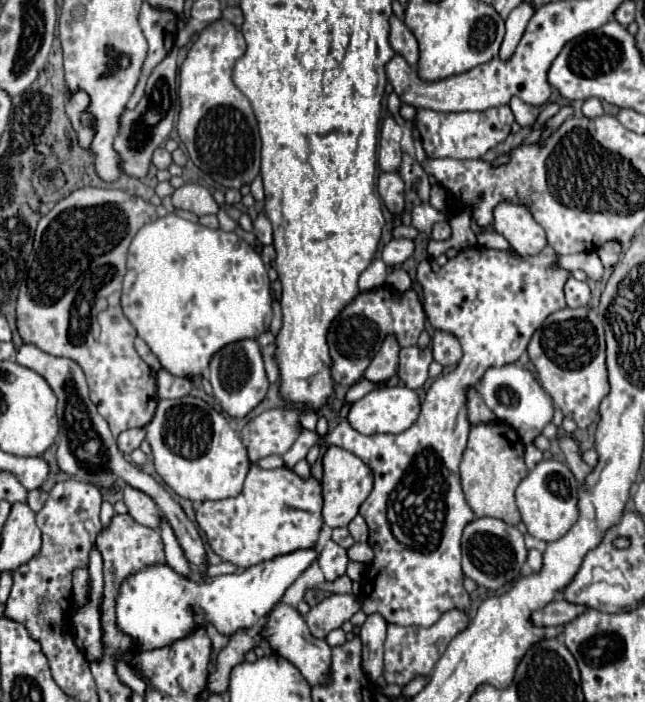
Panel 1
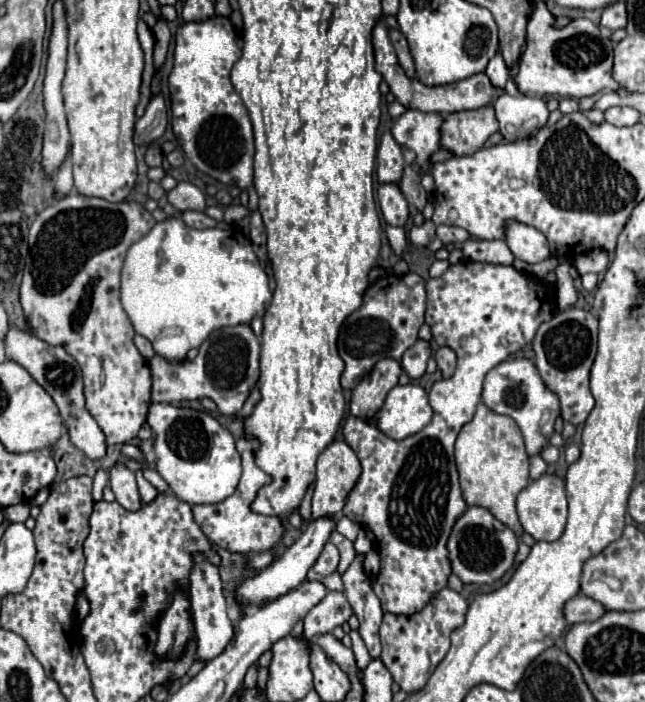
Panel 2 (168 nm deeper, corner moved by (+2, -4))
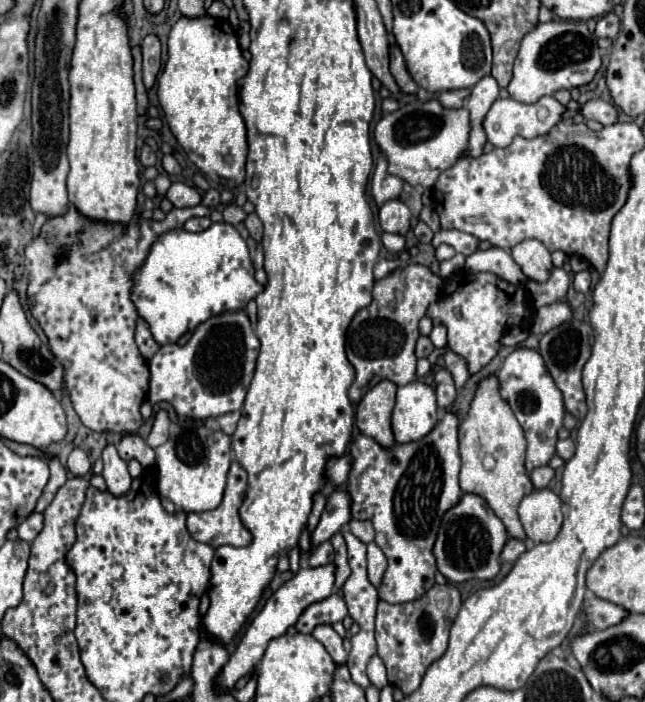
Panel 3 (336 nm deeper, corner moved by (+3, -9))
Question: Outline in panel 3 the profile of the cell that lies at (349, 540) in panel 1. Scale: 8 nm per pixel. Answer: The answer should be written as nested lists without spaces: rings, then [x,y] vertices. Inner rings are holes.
[[[337,532],[333,538],[331,538],[331,544],[335,548],[335,588],[341,588],[343,582],[347,580],[347,576],[351,574],[351,568],[347,564],[347,546],[345,546],[345,540],[341,536],[341,532]]]

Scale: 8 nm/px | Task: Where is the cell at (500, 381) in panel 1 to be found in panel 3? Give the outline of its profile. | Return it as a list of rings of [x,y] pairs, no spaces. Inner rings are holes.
[[[517,348],[505,358],[501,370],[497,372],[497,380],[499,380],[501,398],[511,406],[515,418],[525,430],[525,438],[527,438],[525,468],[527,472],[531,472],[537,466],[545,466],[555,454],[557,432],[563,426],[565,408],[563,408],[563,396],[559,388],[555,386],[553,378],[549,376],[547,368],[543,372],[543,358],[539,356],[537,350]]]

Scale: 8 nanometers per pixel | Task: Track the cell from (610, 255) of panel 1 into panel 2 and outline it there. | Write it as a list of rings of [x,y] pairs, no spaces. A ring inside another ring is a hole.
[[[592,249],[584,255],[574,257],[574,267],[576,265],[578,265],[580,275],[584,275],[584,273],[602,273],[608,267],[608,255],[606,255],[606,251]]]

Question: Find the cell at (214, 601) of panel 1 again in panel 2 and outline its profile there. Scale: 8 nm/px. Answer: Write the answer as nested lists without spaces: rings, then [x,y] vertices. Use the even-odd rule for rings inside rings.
[[[320,517],[320,519],[312,519],[306,527],[306,531],[302,533],[302,537],[290,547],[286,549],[270,567],[266,567],[264,571],[260,571],[256,577],[246,579],[238,591],[236,591],[236,599],[242,605],[260,605],[268,599],[276,599],[288,591],[292,591],[292,587],[298,587],[300,583],[304,583],[308,569],[314,565],[314,561],[318,559],[320,551],[324,549],[324,543],[330,539],[330,533],[334,531],[334,517]]]

